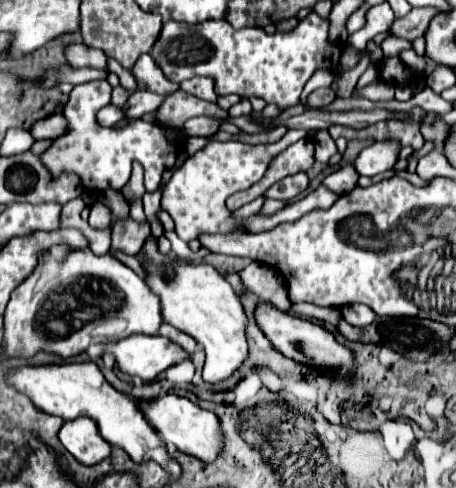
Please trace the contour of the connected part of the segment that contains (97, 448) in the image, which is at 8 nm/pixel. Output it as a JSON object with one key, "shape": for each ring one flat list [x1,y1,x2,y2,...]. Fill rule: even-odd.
{"shape":[[88,417,64,423,58,439,82,465,96,465,110,455,110,445,98,437,98,427]]}

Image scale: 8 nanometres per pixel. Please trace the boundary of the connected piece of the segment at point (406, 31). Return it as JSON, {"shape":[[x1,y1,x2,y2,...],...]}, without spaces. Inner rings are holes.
{"shape":[[420,7,420,9,412,9,406,17,400,17,394,21,392,25,392,35,414,41,416,37,422,37,426,31,426,25,430,23,430,19,434,15,438,15,440,9,434,7]]}

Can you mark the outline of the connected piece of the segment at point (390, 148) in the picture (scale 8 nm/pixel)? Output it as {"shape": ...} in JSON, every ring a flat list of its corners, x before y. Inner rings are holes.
{"shape":[[376,141,370,147,366,147,354,161,354,167,360,175,366,177,374,177,380,175,388,169,392,169,392,165,398,159,398,145,386,145,386,141]]}

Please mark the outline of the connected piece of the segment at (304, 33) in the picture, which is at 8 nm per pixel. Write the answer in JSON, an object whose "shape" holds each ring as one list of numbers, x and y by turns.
{"shape":[[310,11,308,17,304,17,292,31,276,31,272,35,260,27,234,29,222,19,210,19,198,25,166,21,150,55,156,59,164,75,174,83,190,79,192,75,204,75,214,79,216,95,254,95,262,97,266,103,278,105,280,111,286,111,300,103,300,93,316,69,332,67,334,47,338,49,340,65,344,47,330,41,328,27,330,21,322,19,316,11]]}

